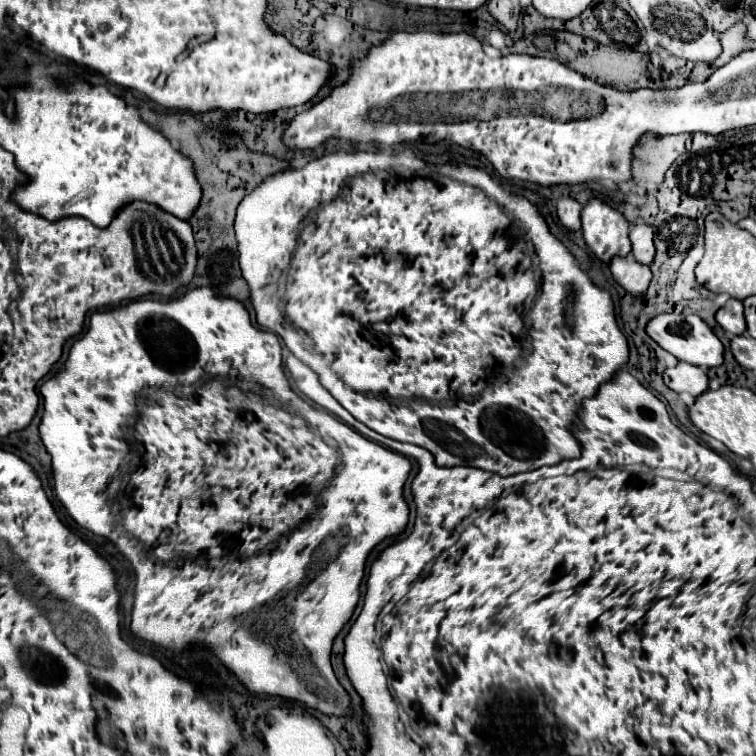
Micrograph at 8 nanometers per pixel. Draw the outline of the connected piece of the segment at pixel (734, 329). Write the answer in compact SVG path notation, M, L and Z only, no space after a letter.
M727 300L723 308L717 312L717 324L731 334L745 334L745 318L743 318L743 302Z

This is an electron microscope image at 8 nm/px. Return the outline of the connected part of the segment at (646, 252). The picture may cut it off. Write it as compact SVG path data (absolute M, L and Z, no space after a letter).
M637 224L629 232L631 238L631 256L639 260L641 264L651 264L655 256L655 246L653 246L653 228L649 224Z

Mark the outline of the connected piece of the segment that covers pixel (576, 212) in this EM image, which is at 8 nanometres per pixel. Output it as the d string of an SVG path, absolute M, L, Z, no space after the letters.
M563 196L559 198L557 202L557 214L559 214L559 220L563 226L567 226L569 230L579 230L581 228L581 204L571 198L571 196Z

